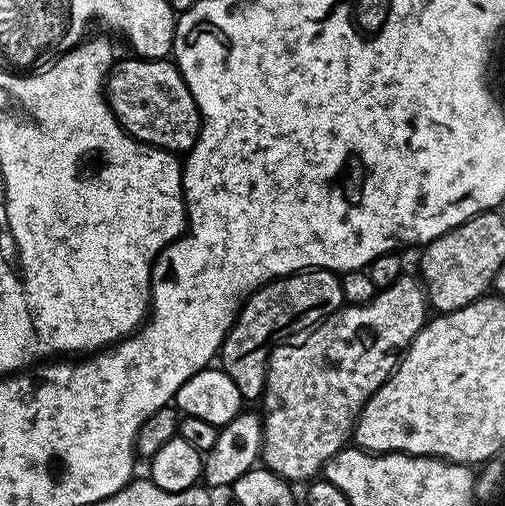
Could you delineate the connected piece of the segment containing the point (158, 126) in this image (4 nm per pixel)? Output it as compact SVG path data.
M167 59L130 60L116 60L105 82L107 106L119 120L119 125L128 135L146 145L156 145L158 149L167 149L176 155L190 153L199 138L201 118L197 103L179 73L179 66Z

